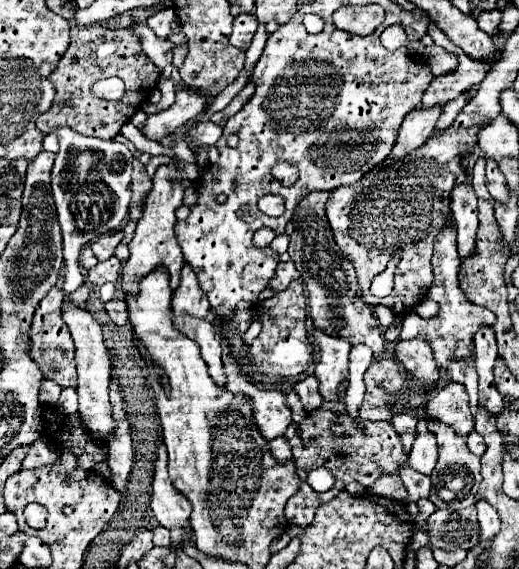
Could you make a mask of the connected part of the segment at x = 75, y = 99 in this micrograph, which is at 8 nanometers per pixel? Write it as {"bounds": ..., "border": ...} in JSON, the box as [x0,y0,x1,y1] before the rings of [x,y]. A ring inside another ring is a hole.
{"bounds":[37,22,159,140],"border":[[[101,22],[89,26],[71,28],[71,44],[59,60],[55,72],[49,76],[55,86],[55,100],[47,114],[37,118],[37,128],[43,134],[53,132],[55,126],[73,128],[79,134],[111,140],[119,134],[121,126],[141,108],[149,98],[149,88],[157,86],[159,68],[143,54],[139,38],[131,34],[131,28],[105,28]],[[97,24],[97,26],[95,26]],[[118,77],[125,82],[125,96],[119,102],[103,102],[91,94],[91,84],[101,78]]]}

